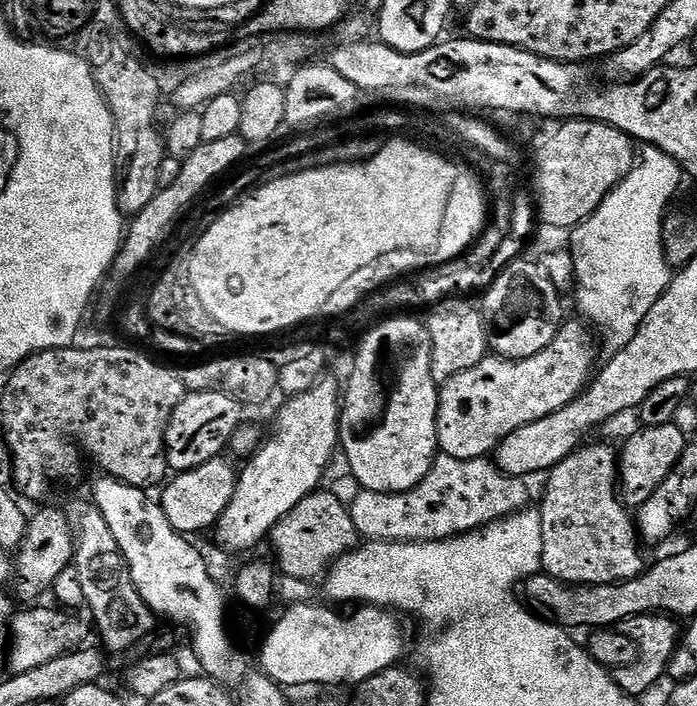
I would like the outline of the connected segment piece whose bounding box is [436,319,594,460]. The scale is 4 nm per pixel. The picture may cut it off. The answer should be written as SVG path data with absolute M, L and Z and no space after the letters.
M579 319L571 320L561 324L554 342L550 342L550 346L542 350L542 354L534 354L534 358L521 360L506 360L501 356L489 354L482 362L478 362L478 366L462 370L462 374L450 378L442 385L439 389L440 401L436 415L436 442L441 453L464 460L487 457L495 453L497 446L510 434L514 434L514 430L522 430L522 426L530 426L530 422L538 422L538 418L546 418L546 414L562 410L562 406L569 404L584 391L594 372L593 333L587 323Z

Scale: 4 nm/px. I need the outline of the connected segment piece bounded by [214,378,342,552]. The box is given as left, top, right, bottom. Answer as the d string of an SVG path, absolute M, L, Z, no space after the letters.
M321 378L314 387L310 390L306 390L306 394L298 394L297 396L289 396L283 402L284 405L280 408L280 413L276 416L276 428L277 432L272 437L265 439L261 443L260 447L252 453L250 459L247 461L248 464L243 469L239 469L236 477L236 489L234 490L234 498L230 498L230 506L226 506L226 510L222 514L222 518L217 522L214 529L214 535L216 540L225 548L228 552L248 552L255 544L260 544L269 539L272 527L279 522L282 517L286 514L290 514L290 510L294 510L294 506L298 506L298 502L302 502L302 498L309 496L311 492L317 491L321 487L320 479L324 476L324 467L332 460L332 455L337 455L338 445L340 442L340 409L342 407L342 388L341 385L336 385L334 381L328 380L329 378Z

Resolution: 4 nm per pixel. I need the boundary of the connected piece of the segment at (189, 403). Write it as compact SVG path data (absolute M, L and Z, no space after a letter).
M188 392L184 400L178 402L178 406L170 414L170 422L166 426L164 449L166 450L169 469L173 473L194 470L198 466L202 466L202 462L210 462L215 456L221 455L225 451L223 448L227 449L231 445L232 435L240 429L242 423L240 411L242 411L240 401L230 398L226 394L218 394L217 392Z

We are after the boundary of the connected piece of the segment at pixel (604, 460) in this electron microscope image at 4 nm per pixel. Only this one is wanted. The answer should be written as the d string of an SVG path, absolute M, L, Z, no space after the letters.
M585 443L571 452L565 460L547 473L544 501L538 504L542 518L543 571L563 584L620 584L632 580L645 571L644 556L640 553L642 541L633 517L618 491L618 452L608 444Z

